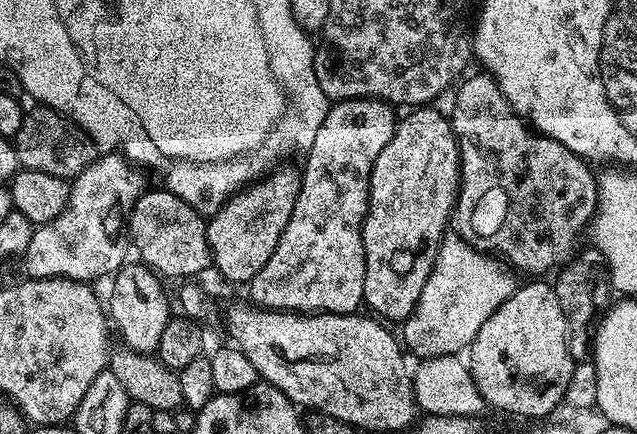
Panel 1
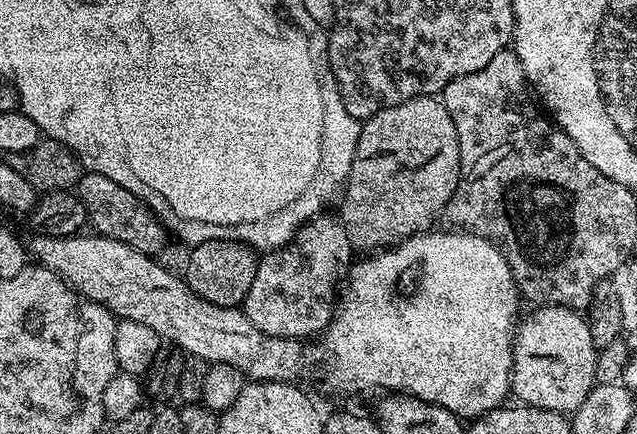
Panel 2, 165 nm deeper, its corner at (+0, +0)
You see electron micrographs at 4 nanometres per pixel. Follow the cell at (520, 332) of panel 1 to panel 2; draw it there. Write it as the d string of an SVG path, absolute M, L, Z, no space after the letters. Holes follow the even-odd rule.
M545 304L535 309L533 316L519 321L512 337L512 386L513 397L517 396L521 405L541 408L561 414L572 414L585 401L586 396L598 383L596 378L596 354L594 338L590 338L587 319L577 309Z

